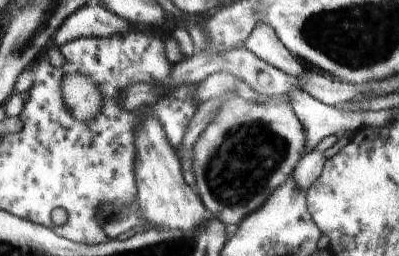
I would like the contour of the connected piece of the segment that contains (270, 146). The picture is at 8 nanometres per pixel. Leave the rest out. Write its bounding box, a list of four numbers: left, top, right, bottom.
[192,95,305,225]

